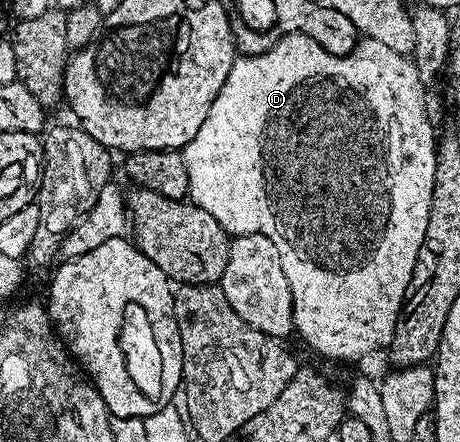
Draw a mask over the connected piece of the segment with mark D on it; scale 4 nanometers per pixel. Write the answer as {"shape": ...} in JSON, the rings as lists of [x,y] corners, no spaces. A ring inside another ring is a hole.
{"shape":[[[286,34],[283,38],[276,39],[272,47],[262,54],[245,54],[237,57],[236,63],[232,65],[232,74],[226,76],[226,84],[222,84],[214,104],[210,104],[210,116],[206,116],[202,128],[198,128],[198,136],[194,136],[194,140],[186,143],[182,151],[186,160],[186,176],[188,177],[187,197],[196,205],[206,208],[206,212],[210,212],[210,216],[214,216],[214,220],[218,220],[218,224],[222,224],[222,228],[228,231],[229,235],[261,234],[270,239],[274,248],[278,248],[278,256],[282,260],[282,272],[286,272],[286,280],[292,293],[292,324],[295,333],[297,335],[300,333],[326,358],[364,358],[375,350],[383,351],[392,343],[396,321],[400,315],[400,309],[404,306],[404,297],[408,295],[408,285],[414,272],[414,260],[418,260],[418,248],[422,248],[422,240],[426,236],[426,220],[430,216],[430,200],[434,188],[438,134],[432,131],[432,126],[428,123],[428,106],[424,103],[424,92],[426,92],[426,86],[419,80],[413,59],[394,52],[394,48],[386,48],[386,44],[378,44],[378,40],[361,37],[349,54],[331,54],[306,34]]]}

